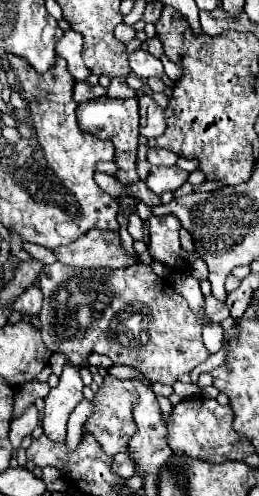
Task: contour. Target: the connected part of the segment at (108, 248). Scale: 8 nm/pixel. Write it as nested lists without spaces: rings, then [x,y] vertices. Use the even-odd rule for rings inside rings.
[[[91,229],[75,243],[57,247],[53,253],[57,255],[57,261],[85,269],[95,267],[121,269],[139,263],[137,255],[123,251],[117,231],[101,231],[101,229]]]

